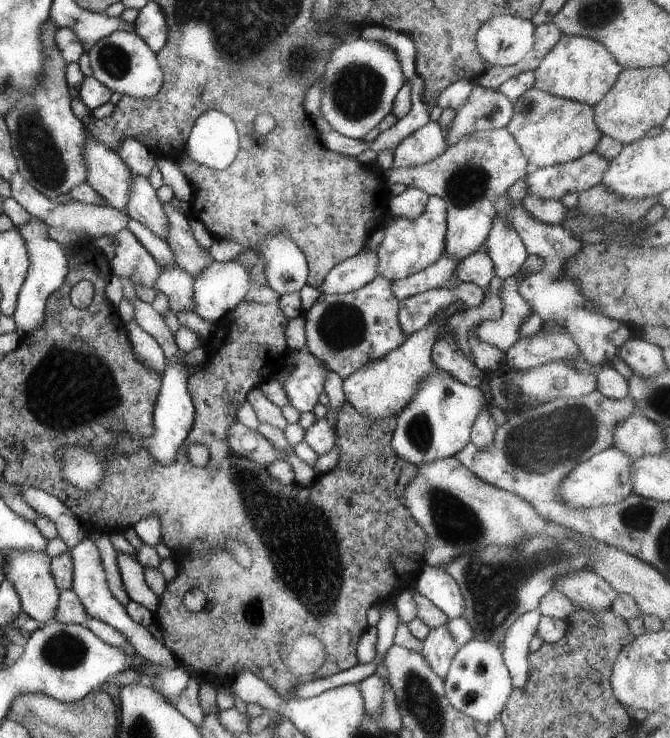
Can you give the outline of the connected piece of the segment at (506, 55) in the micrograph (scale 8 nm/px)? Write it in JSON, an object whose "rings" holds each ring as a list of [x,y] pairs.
{"rings":[[[497,14],[479,26],[475,33],[475,48],[489,67],[511,66],[531,50],[533,30],[530,20]]]}

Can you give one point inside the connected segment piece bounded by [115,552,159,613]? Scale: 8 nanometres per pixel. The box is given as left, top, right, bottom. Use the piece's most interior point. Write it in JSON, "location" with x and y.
{"location":[131,572]}

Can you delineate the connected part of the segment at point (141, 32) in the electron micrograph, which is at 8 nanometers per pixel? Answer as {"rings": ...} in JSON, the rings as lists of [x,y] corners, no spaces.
{"rings":[[[148,1],[137,12],[133,22],[135,32],[145,41],[145,44],[156,53],[167,42],[167,24],[159,4]]]}

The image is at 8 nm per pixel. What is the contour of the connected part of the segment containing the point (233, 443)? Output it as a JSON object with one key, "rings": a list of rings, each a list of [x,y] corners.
{"rings":[[[235,421],[229,428],[227,428],[227,446],[231,448],[233,454],[242,456],[255,462],[266,466],[283,458],[283,450],[275,448],[269,440],[265,440],[256,430],[249,430],[245,425]]]}

